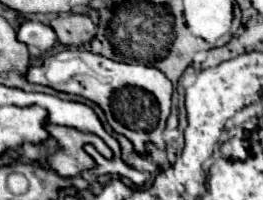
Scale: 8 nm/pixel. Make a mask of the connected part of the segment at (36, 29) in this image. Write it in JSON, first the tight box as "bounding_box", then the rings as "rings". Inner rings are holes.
{"bounding_box":[17,20,57,52],"rings":[[[27,20],[19,26],[17,40],[31,46],[31,48],[41,50],[41,52],[49,52],[57,44],[57,34],[53,32],[53,28],[49,28],[43,22]]]}

